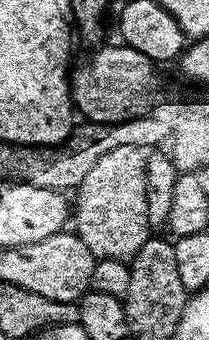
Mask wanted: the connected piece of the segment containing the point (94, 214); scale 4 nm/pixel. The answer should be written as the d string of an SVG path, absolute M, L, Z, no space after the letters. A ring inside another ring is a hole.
M119 145L119 149L111 149L111 153L103 153L95 166L87 172L87 177L75 188L77 207L72 208L72 222L77 222L75 234L81 238L83 245L91 249L97 259L132 260L139 249L151 237L149 218L147 217L147 151L135 145Z

